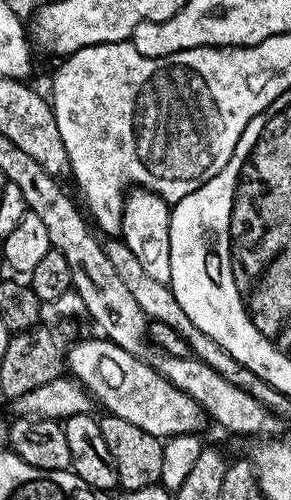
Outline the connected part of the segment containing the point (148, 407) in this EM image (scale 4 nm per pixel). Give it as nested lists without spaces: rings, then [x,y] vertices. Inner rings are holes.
[[[104,336],[89,338],[86,342],[77,342],[68,347],[67,370],[79,383],[80,389],[90,399],[102,402],[108,413],[119,416],[135,428],[143,428],[143,432],[151,432],[151,436],[168,440],[180,434],[197,434],[207,423],[207,415],[191,396],[179,392],[175,384],[171,384],[163,376],[141,359],[131,356],[123,348],[119,348]]]

